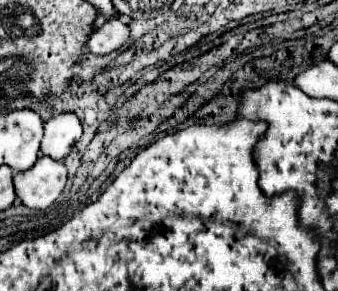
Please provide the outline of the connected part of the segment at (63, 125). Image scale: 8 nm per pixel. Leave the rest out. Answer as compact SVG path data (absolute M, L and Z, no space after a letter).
M61 114L45 122L45 136L41 140L41 154L53 158L53 160L63 160L75 142L81 138L83 128L81 122L75 114Z

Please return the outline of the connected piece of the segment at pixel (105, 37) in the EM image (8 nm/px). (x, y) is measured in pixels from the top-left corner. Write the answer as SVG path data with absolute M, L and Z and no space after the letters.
M115 18L111 22L105 22L95 30L95 34L91 34L87 48L97 56L105 56L119 50L127 42L127 38L129 38L129 26Z

